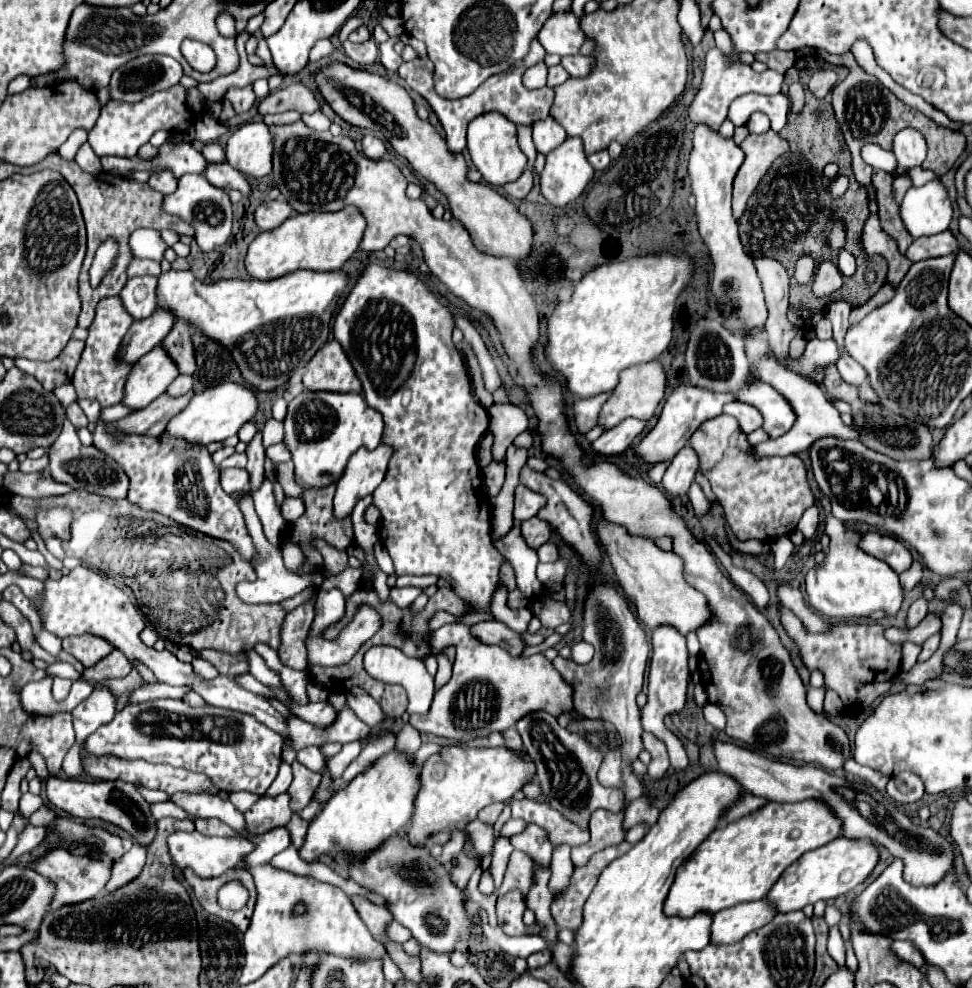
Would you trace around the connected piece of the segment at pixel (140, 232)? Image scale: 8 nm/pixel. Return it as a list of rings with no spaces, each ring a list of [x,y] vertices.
[[[137,229],[129,239],[129,247],[133,259],[153,259],[153,261],[161,261],[163,251],[167,249],[167,245],[159,237],[159,231],[155,229]]]

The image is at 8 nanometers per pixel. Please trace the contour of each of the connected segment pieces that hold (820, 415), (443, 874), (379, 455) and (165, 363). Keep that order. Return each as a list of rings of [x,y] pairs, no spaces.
[[[749,331],[749,335],[745,337],[745,349],[749,355],[749,361],[753,367],[759,369],[759,375],[765,383],[773,385],[795,409],[797,421],[793,425],[793,429],[789,433],[785,433],[783,437],[777,439],[769,439],[763,441],[759,445],[755,445],[755,455],[757,457],[765,457],[765,455],[791,455],[791,453],[805,453],[811,449],[811,445],[817,441],[817,437],[839,437],[839,439],[861,439],[861,429],[853,429],[847,427],[841,421],[841,415],[837,413],[837,409],[829,403],[829,399],[825,397],[825,393],[819,389],[819,385],[815,385],[809,379],[803,379],[783,367],[779,367],[775,363],[775,359],[769,355],[769,345],[767,339],[761,331]]]
[[[403,831],[397,833],[397,837],[389,837],[383,849],[375,849],[367,861],[347,861],[345,867],[359,887],[385,899],[393,921],[407,927],[419,945],[435,949],[435,953],[451,955],[457,943],[469,939],[473,927],[479,925],[479,919],[467,911],[463,889],[451,881],[449,867],[431,857],[427,849],[407,845],[407,841],[403,841]]]
[[[379,445],[377,449],[357,449],[355,457],[347,463],[343,477],[337,481],[335,491],[335,515],[345,517],[353,511],[355,503],[373,493],[383,481],[389,459],[393,457],[391,445]]]
[[[161,345],[143,355],[131,369],[125,385],[123,403],[131,409],[143,409],[161,393],[167,391],[171,381],[179,375],[175,361],[167,357]]]

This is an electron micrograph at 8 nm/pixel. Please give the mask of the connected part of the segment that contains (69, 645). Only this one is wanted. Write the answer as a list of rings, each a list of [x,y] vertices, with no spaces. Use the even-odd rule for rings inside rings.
[[[81,635],[81,637],[65,637],[62,640],[62,648],[71,653],[77,661],[83,663],[83,667],[97,665],[107,653],[113,651],[111,643],[107,643],[101,637],[93,635]]]

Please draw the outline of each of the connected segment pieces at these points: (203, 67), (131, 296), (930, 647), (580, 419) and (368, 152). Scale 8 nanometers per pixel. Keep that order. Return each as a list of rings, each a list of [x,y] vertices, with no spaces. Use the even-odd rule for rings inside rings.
[[[183,41],[181,45],[183,57],[191,67],[197,71],[211,71],[215,67],[215,53],[209,45],[199,43],[199,41]]]
[[[151,275],[133,277],[127,281],[119,297],[125,309],[133,315],[133,319],[145,319],[157,309],[155,289],[157,289],[157,277],[151,277]]]
[[[941,631],[935,633],[935,635],[931,635],[931,637],[923,643],[923,649],[921,649],[921,653],[919,653],[919,661],[927,661],[927,659],[937,651],[939,641],[941,641]]]
[[[599,393],[595,397],[575,401],[575,405],[573,405],[573,421],[575,421],[579,433],[587,433],[597,425],[599,409],[607,401],[607,397],[611,397],[611,393]]]
[[[365,135],[365,137],[363,137],[361,151],[363,151],[363,155],[369,157],[369,159],[381,159],[381,157],[387,153],[385,143],[383,143],[379,137],[375,137],[375,135]]]

